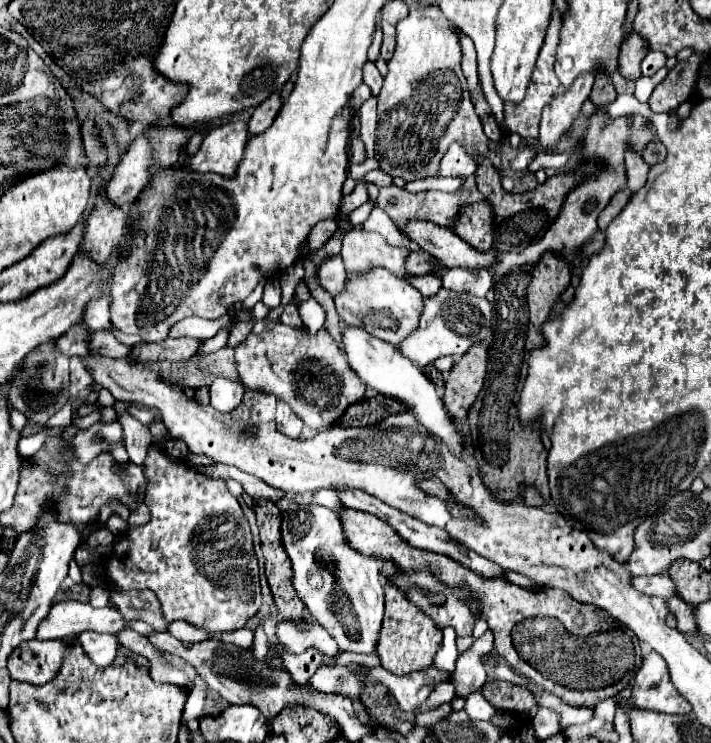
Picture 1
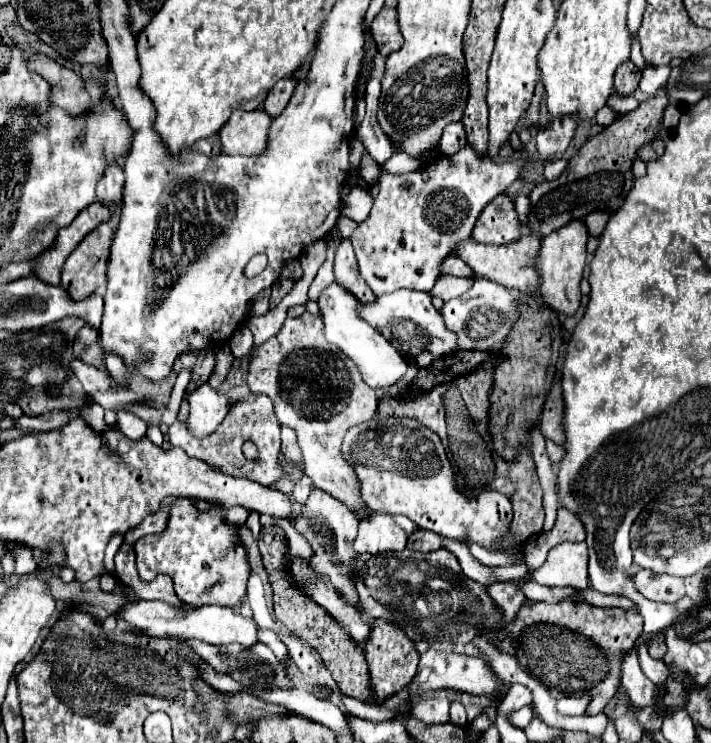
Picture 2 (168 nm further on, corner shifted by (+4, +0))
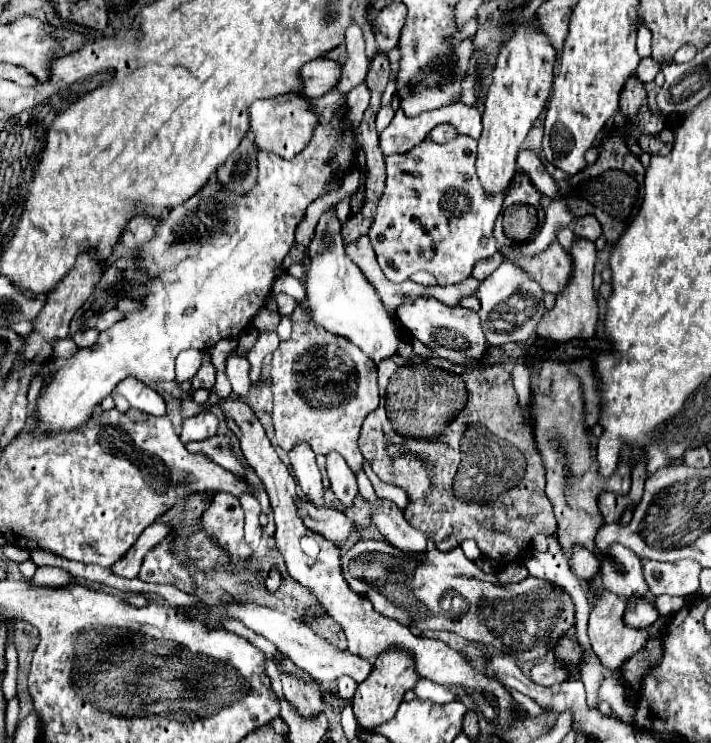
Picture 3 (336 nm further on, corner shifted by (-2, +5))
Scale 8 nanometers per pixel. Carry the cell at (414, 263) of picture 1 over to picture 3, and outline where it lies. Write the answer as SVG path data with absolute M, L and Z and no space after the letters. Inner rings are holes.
M495 253L493 257L479 261L479 263L473 267L471 277L473 277L473 279L477 279L477 281L483 281L483 279L485 279L485 277L489 277L489 275L495 271L495 267L497 267L497 265L501 265L501 263L503 263L503 255L501 255L501 253Z

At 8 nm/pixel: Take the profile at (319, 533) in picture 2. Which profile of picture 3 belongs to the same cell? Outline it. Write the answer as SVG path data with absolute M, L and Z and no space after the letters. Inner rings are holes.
M327 455L327 475L331 481L333 495L347 509L353 509L355 495L357 495L357 481L355 475L349 471L347 463L341 459L341 455Z

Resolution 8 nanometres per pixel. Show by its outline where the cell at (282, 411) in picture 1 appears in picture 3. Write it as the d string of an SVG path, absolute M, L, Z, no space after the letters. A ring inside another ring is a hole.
M299 441L291 451L289 451L289 461L291 461L291 471L301 485L301 491L305 497L309 497L313 503L323 505L323 485L321 485L321 473L315 463L315 453L309 447L309 443Z

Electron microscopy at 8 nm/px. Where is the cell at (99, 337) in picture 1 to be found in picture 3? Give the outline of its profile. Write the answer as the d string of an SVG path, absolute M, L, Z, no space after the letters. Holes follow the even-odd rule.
M85 329L85 331L77 331L75 335L73 335L73 341L77 343L77 347L81 347L81 349L85 349L85 347L91 347L95 341L97 341L97 331L95 329Z

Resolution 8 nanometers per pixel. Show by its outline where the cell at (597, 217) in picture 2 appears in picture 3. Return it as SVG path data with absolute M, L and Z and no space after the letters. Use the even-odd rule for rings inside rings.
M585 215L585 217L579 217L579 219L577 219L573 231L575 231L577 237L595 241L595 239L601 235L601 225L599 225L597 219L593 219L593 215Z

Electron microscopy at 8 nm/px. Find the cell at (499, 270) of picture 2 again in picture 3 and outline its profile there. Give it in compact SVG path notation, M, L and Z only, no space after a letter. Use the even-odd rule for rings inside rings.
M551 243L539 255L527 257L519 249L513 249L509 255L505 253L505 261L517 263L545 293L557 295L567 285L571 275L571 259L567 251L559 243Z

